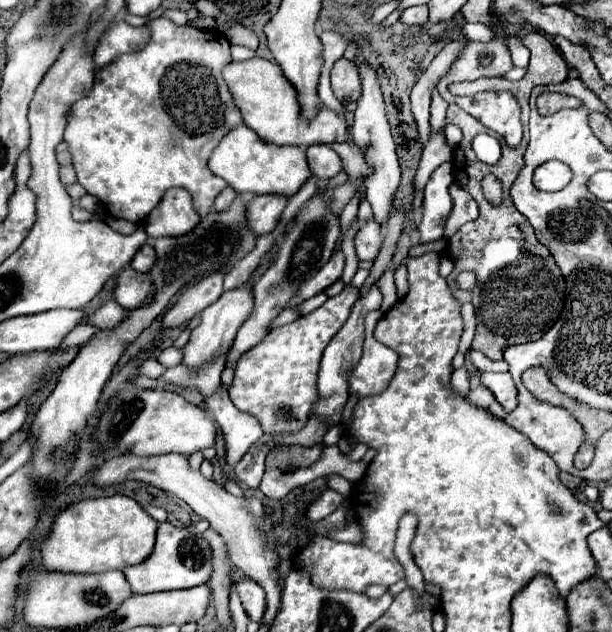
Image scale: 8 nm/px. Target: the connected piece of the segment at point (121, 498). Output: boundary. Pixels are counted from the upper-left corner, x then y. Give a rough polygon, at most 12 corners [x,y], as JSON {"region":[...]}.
{"region":[[125,495],[81,499],[41,541],[47,571],[147,559],[157,521]]}

